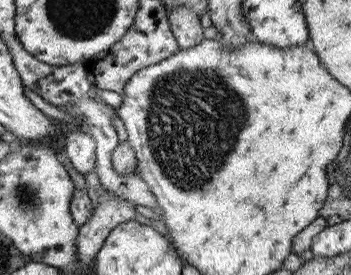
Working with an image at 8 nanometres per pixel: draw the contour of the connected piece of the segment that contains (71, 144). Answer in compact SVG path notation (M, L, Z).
M69 126L65 135L65 153L72 167L83 175L88 171L93 171L95 162L95 139L89 132L79 132L74 127Z

